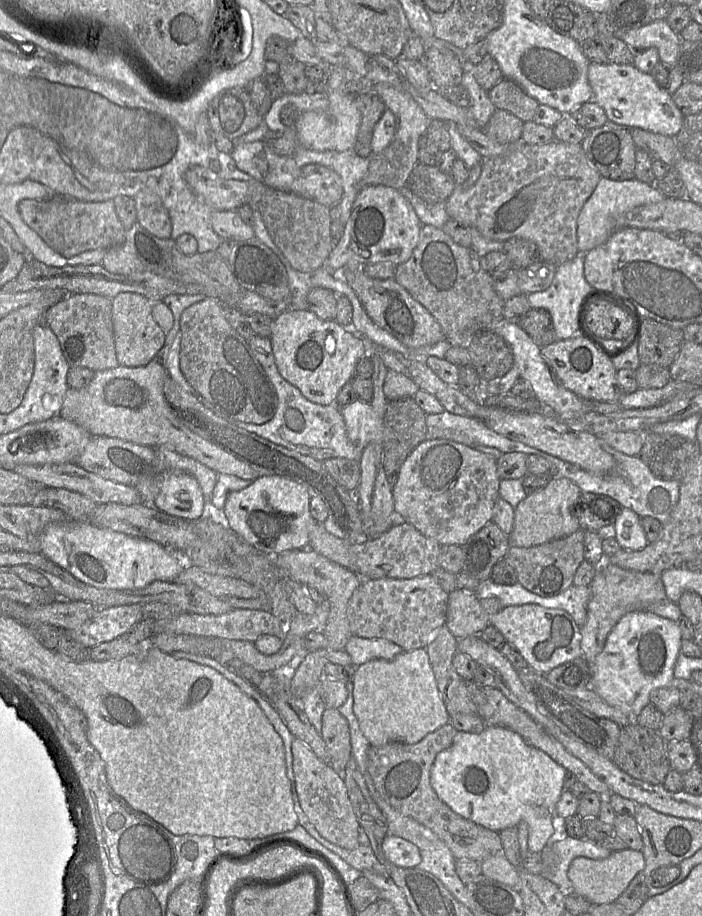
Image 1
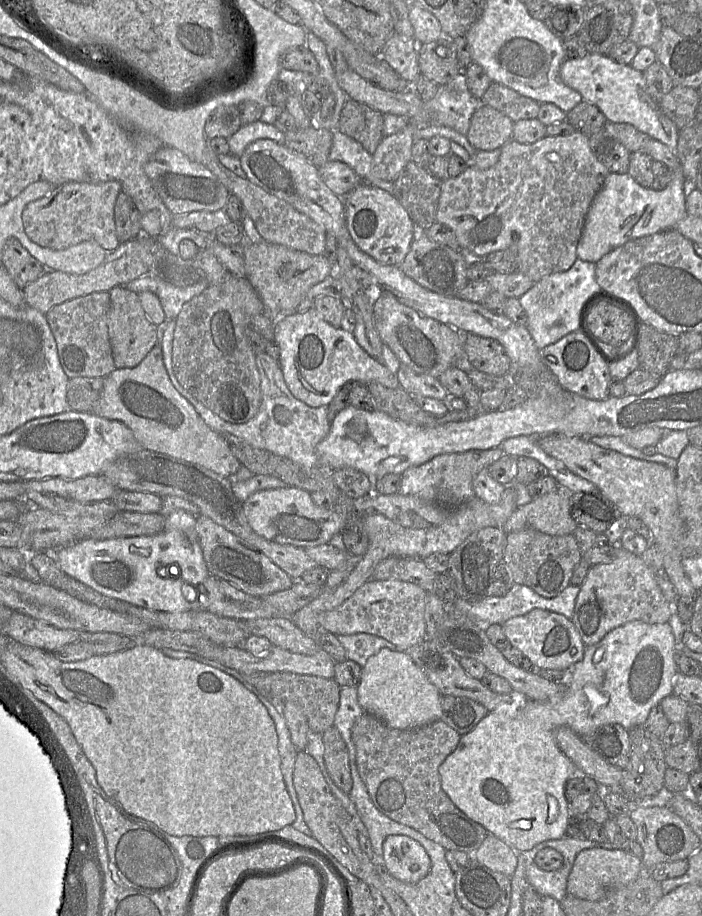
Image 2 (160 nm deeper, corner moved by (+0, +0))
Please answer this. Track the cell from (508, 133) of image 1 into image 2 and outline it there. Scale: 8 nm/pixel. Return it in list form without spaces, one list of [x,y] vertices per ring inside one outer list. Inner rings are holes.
[[[481,105],[473,113],[466,137],[477,150],[501,149],[512,140],[514,122],[504,113]]]

